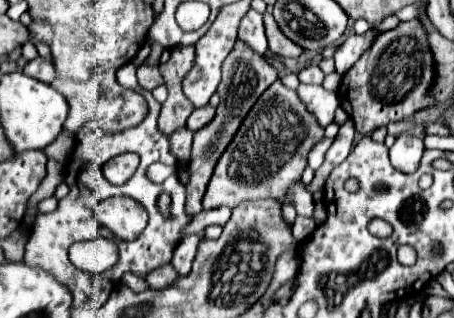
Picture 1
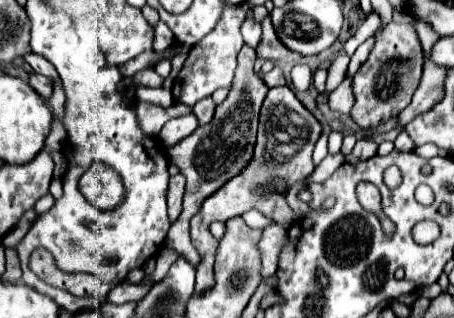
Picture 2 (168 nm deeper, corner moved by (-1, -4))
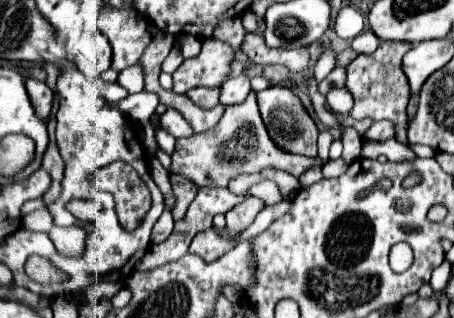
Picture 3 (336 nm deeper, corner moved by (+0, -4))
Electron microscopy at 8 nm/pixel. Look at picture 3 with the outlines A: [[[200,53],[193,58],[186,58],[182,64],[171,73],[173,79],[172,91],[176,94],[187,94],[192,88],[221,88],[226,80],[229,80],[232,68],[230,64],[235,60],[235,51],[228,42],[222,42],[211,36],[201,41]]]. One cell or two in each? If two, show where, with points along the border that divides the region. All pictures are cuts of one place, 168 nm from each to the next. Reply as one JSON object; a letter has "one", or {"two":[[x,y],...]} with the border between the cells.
{"A":"one"}

